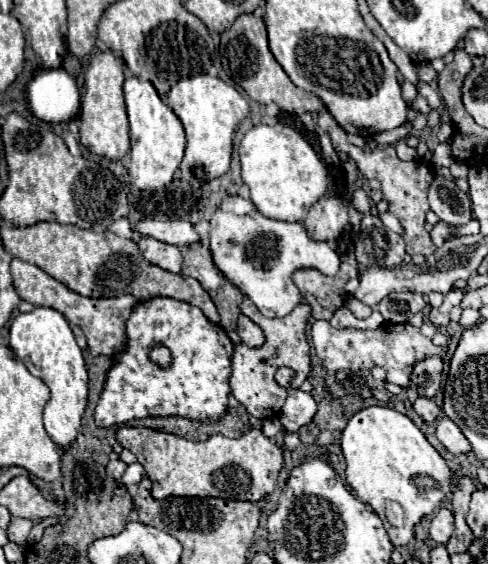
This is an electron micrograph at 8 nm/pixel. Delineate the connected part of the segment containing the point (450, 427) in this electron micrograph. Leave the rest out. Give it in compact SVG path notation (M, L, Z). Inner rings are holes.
M446 416L442 420L438 420L436 426L436 436L438 440L452 452L452 454L468 454L472 450L472 446L468 444L468 440L464 440L464 434L460 432L460 428L448 420Z

